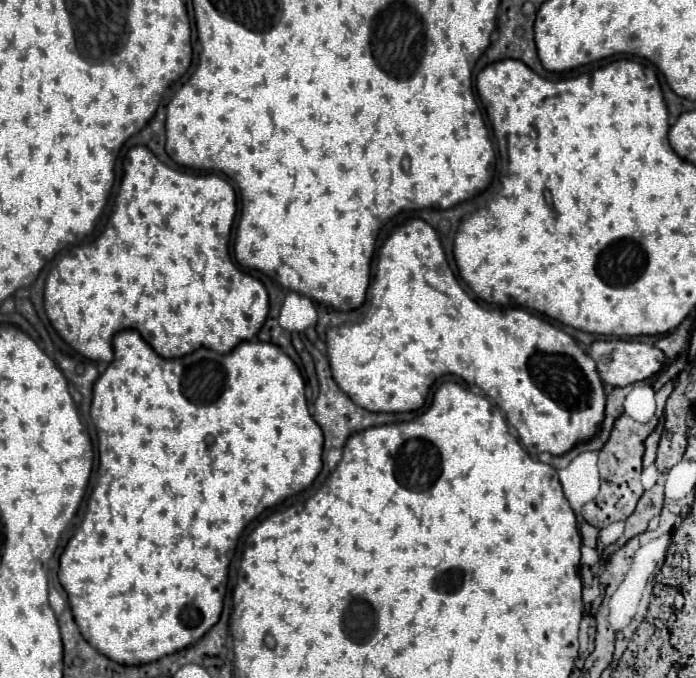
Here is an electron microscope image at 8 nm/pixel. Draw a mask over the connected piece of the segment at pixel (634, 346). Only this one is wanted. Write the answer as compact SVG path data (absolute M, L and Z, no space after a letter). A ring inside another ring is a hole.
M634 338L596 340L586 349L586 353L596 361L600 379L612 387L626 387L630 383L644 381L664 367L664 363L660 363L660 359L664 359L664 353L658 347Z

